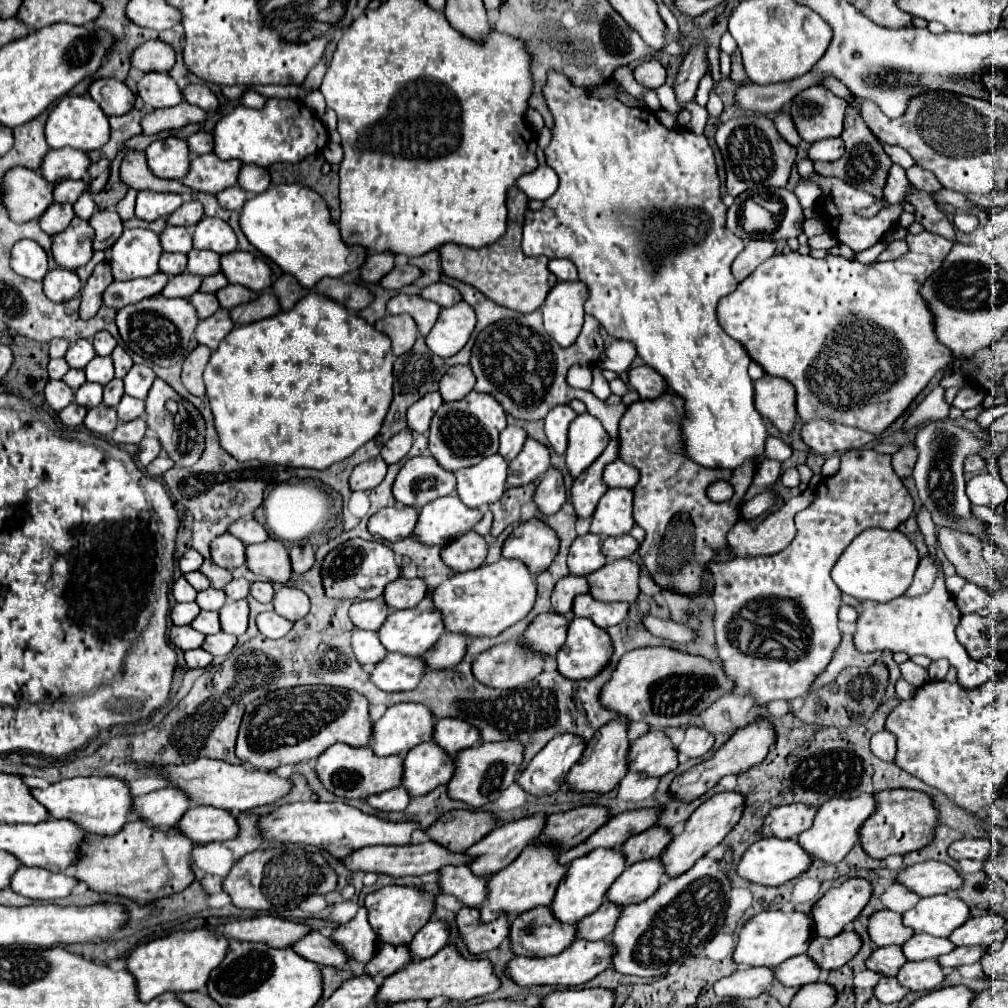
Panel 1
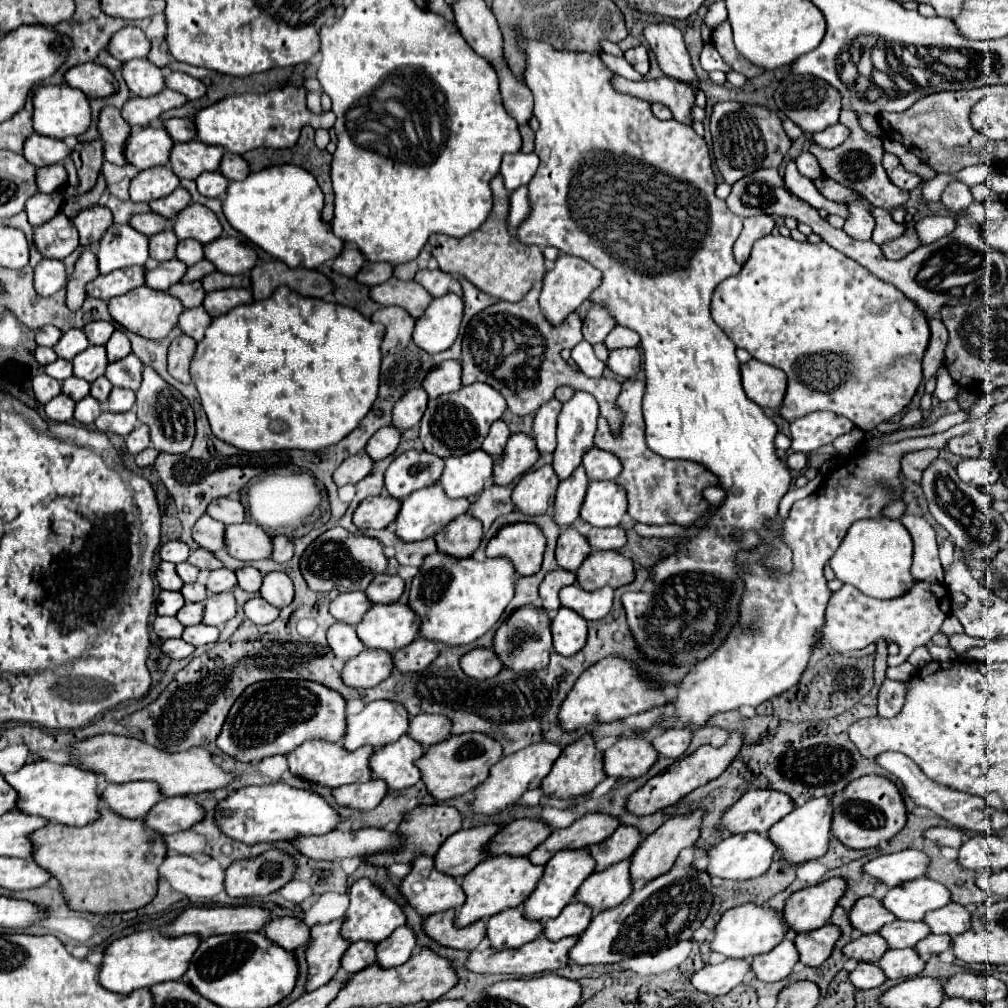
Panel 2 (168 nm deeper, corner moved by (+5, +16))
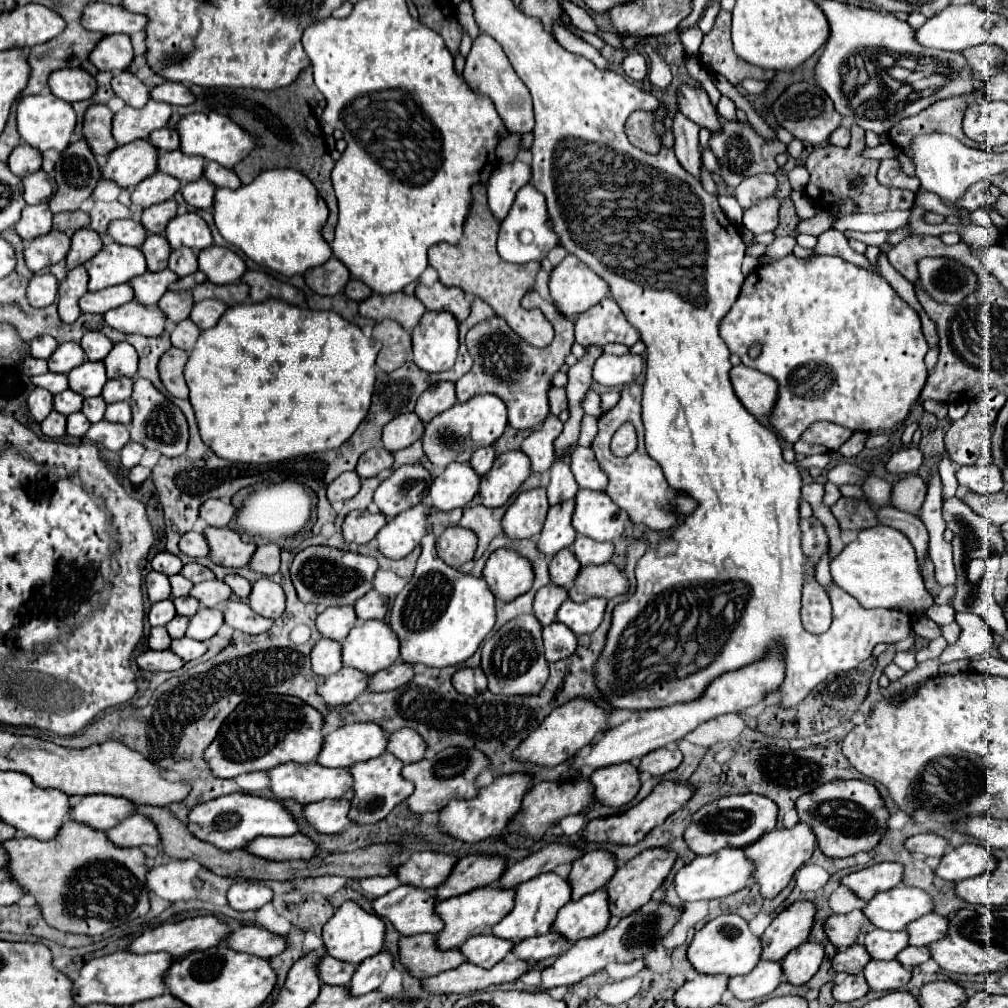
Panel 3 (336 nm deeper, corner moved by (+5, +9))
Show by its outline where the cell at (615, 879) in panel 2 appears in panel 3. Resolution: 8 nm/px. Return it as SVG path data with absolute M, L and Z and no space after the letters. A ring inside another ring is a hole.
M599 889L591 895L581 897L579 901L569 901L565 907L561 907L553 923L553 933L565 937L569 943L575 943L579 939L601 933L607 927L609 919L611 913L607 893L605 889Z

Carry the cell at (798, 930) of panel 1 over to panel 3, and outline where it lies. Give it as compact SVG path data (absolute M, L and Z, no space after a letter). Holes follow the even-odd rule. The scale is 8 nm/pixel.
M739 915L715 917L713 921L703 925L703 929L699 929L695 933L695 937L687 949L689 963L693 965L695 971L699 971L703 975L727 975L727 977L745 975L759 963L759 955L761 955L759 937L755 937L749 931L747 921L741 919Z

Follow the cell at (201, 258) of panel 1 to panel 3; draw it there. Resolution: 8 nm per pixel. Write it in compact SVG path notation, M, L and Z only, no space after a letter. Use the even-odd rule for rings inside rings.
M189 247L173 249L171 257L169 257L169 269L173 273L177 273L179 277L191 275L193 271L197 271L197 255L195 255L195 251L189 249Z

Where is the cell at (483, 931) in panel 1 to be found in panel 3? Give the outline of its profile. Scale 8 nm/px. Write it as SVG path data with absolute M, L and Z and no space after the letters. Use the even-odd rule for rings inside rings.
M429 933L401 937L397 945L399 945L401 965L405 967L409 975L419 977L419 979L439 975L443 971L449 971L465 963L459 949L439 951L435 945L435 935L429 935Z

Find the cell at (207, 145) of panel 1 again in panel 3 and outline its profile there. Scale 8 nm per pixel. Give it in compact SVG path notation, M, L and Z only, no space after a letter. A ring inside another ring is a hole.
M157 129L149 135L149 143L159 151L175 151L179 149L179 135L175 129Z

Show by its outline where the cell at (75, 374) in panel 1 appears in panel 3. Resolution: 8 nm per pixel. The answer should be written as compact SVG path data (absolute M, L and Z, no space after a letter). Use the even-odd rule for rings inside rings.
M43 373L43 375L37 375L37 377L31 377L31 383L35 387L47 389L53 395L57 395L57 393L67 389L67 377L59 375L59 373Z

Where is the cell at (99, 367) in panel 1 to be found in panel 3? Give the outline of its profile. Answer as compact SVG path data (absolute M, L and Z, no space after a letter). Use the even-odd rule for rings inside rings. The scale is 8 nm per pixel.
M85 361L83 365L75 367L69 375L69 389L79 393L81 397L97 397L101 395L101 389L107 381L105 375L105 365L101 361Z

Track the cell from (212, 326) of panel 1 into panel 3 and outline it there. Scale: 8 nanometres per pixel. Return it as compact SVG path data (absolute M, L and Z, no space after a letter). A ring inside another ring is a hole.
M183 319L171 331L171 345L177 347L177 349L183 349L185 353L189 353L197 343L199 333L201 331L195 327L195 323L191 319Z

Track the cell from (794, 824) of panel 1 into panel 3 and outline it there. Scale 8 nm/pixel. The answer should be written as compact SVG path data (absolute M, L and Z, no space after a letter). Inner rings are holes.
M755 793L729 795L729 797L721 797L717 801L711 801L705 807L701 807L699 811L695 811L691 823L687 825L687 829L683 833L683 839L695 855L705 857L705 855L717 853L719 849L725 849L725 847L745 849L747 845L755 843L761 835L773 831L775 823L777 823L777 805L771 799L767 799L763 795L755 795Z

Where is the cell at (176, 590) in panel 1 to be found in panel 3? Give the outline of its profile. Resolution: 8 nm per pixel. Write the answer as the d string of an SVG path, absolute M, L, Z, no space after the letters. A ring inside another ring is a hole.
M149 571L147 577L145 577L145 589L147 589L149 601L151 601L151 603L157 603L157 601L169 599L171 585L169 585L167 575L161 575L161 573L157 573L157 571Z

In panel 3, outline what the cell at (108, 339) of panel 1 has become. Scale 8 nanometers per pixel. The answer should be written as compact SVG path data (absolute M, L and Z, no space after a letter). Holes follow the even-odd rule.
M89 331L81 339L81 347L89 361L103 361L113 349L113 343L101 331Z

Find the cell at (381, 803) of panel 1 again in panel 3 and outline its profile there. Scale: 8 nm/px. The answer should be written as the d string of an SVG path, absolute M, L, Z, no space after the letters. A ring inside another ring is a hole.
M317 801L303 807L303 819L317 833L341 833L351 825L349 817L349 801Z

